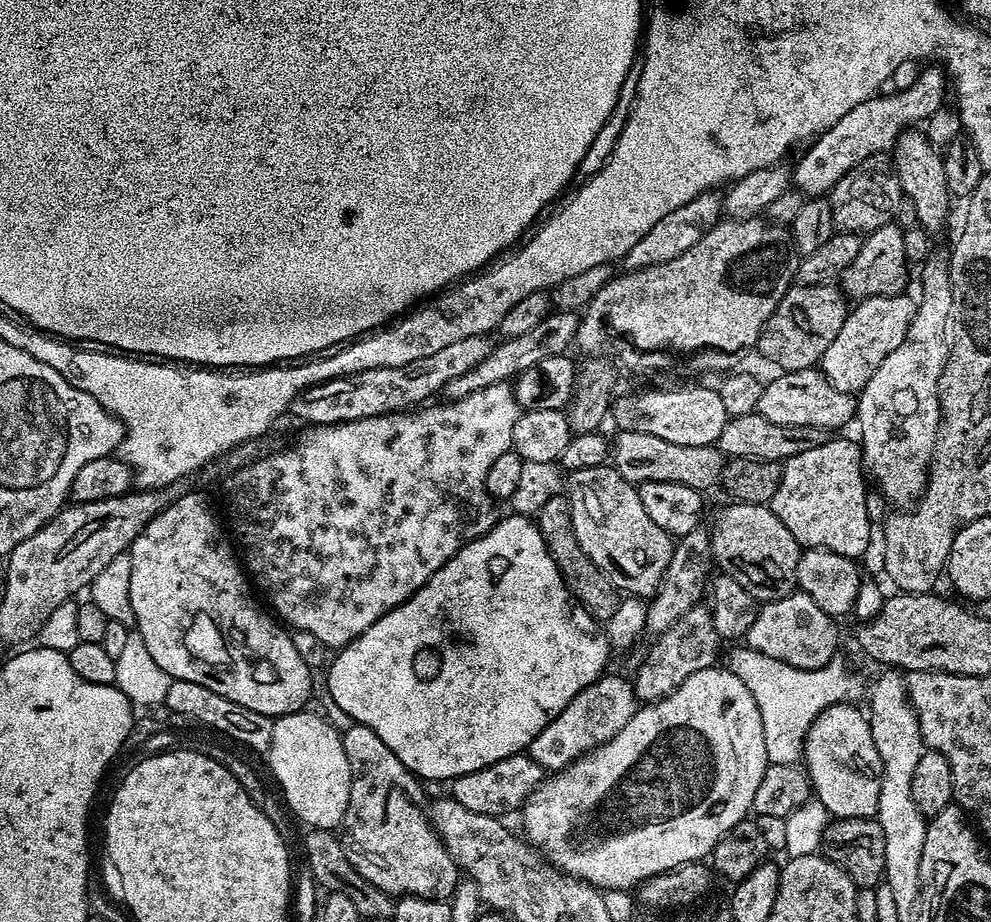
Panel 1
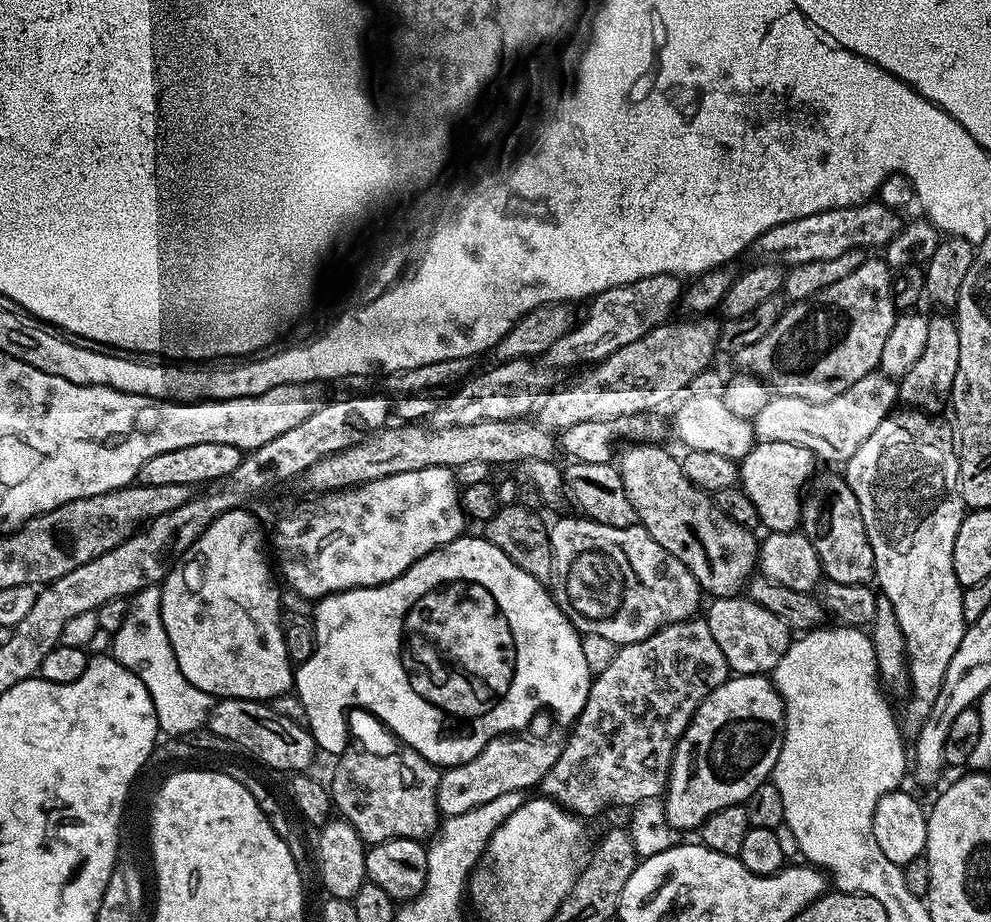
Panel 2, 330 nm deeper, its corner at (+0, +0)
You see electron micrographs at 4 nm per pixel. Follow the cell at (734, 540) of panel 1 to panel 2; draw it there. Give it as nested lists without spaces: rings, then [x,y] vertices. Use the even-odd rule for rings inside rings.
[[[628,442],[618,452],[622,486],[626,486],[626,496],[634,506],[640,527],[694,574],[709,597],[743,593],[758,568],[757,533],[726,518],[715,499],[682,474],[679,459],[660,446],[656,442]]]

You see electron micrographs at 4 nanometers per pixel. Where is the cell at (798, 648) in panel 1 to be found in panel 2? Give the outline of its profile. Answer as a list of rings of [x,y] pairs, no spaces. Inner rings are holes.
[[[740,594],[721,596],[711,603],[706,613],[710,634],[714,634],[714,642],[718,642],[718,650],[722,650],[733,673],[759,676],[779,669],[782,654],[786,654],[790,643],[790,629],[778,614],[770,614],[770,610]]]

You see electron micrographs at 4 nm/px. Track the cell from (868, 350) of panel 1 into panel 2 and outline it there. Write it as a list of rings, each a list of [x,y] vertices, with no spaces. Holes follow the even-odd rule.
[[[879,371],[870,373],[866,378],[858,378],[850,390],[838,394],[821,404],[811,404],[802,398],[773,395],[758,410],[752,421],[752,431],[757,441],[792,442],[810,450],[817,461],[829,460],[837,466],[843,465],[878,430],[878,426],[888,417],[898,404],[898,384]]]

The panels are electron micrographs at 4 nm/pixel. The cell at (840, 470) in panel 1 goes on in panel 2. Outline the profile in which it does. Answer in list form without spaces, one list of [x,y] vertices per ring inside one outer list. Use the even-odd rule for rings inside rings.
[[[759,441],[752,445],[750,454],[746,454],[738,464],[738,484],[754,502],[758,509],[758,518],[761,525],[768,532],[794,532],[801,527],[802,497],[813,479],[812,467],[817,467],[818,461],[810,450],[802,446],[794,446],[792,442],[766,442]]]

